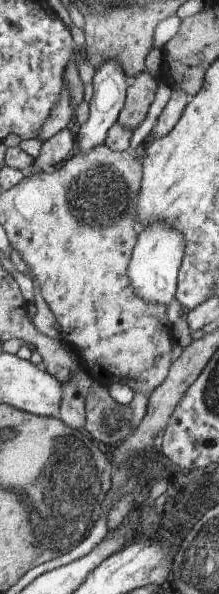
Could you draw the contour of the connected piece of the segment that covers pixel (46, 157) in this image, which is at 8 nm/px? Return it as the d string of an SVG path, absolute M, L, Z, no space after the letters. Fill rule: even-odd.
M68 130L60 131L44 142L42 153L35 159L34 171L42 172L57 168L66 161L76 146L78 137L72 136L72 132Z

